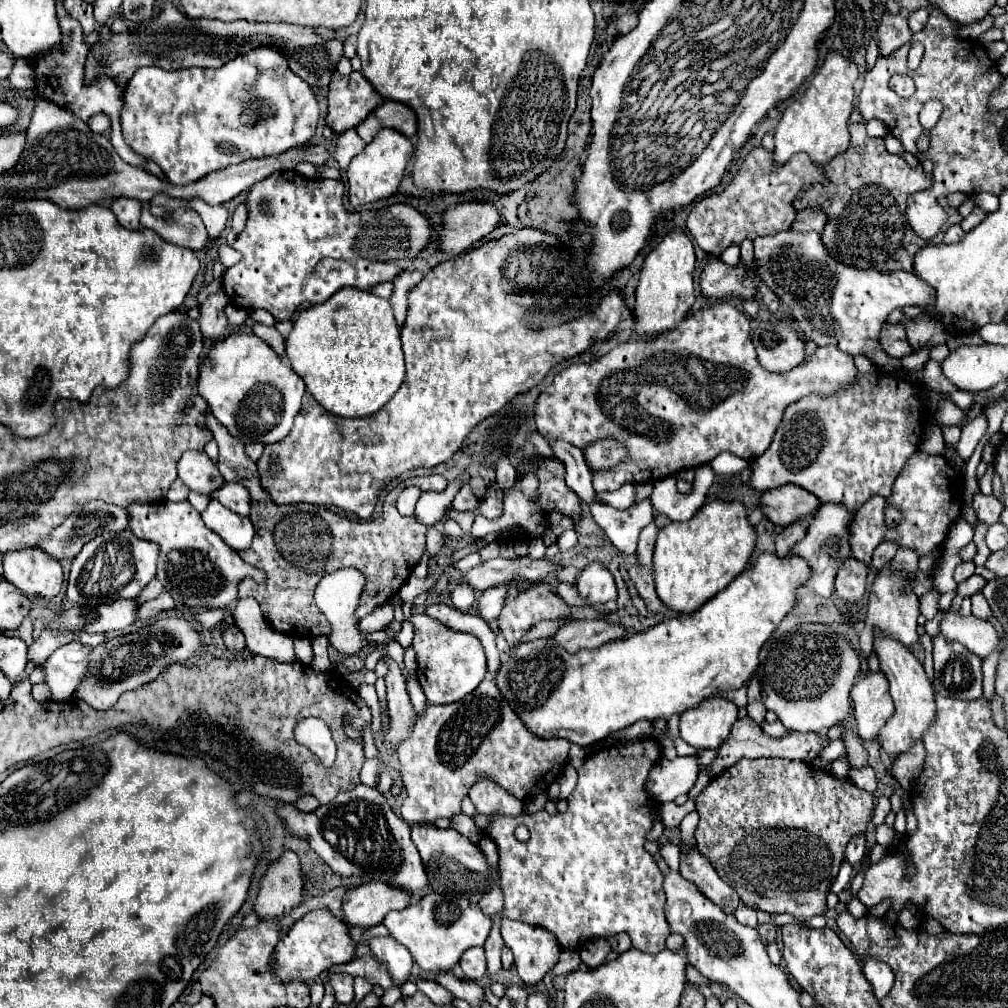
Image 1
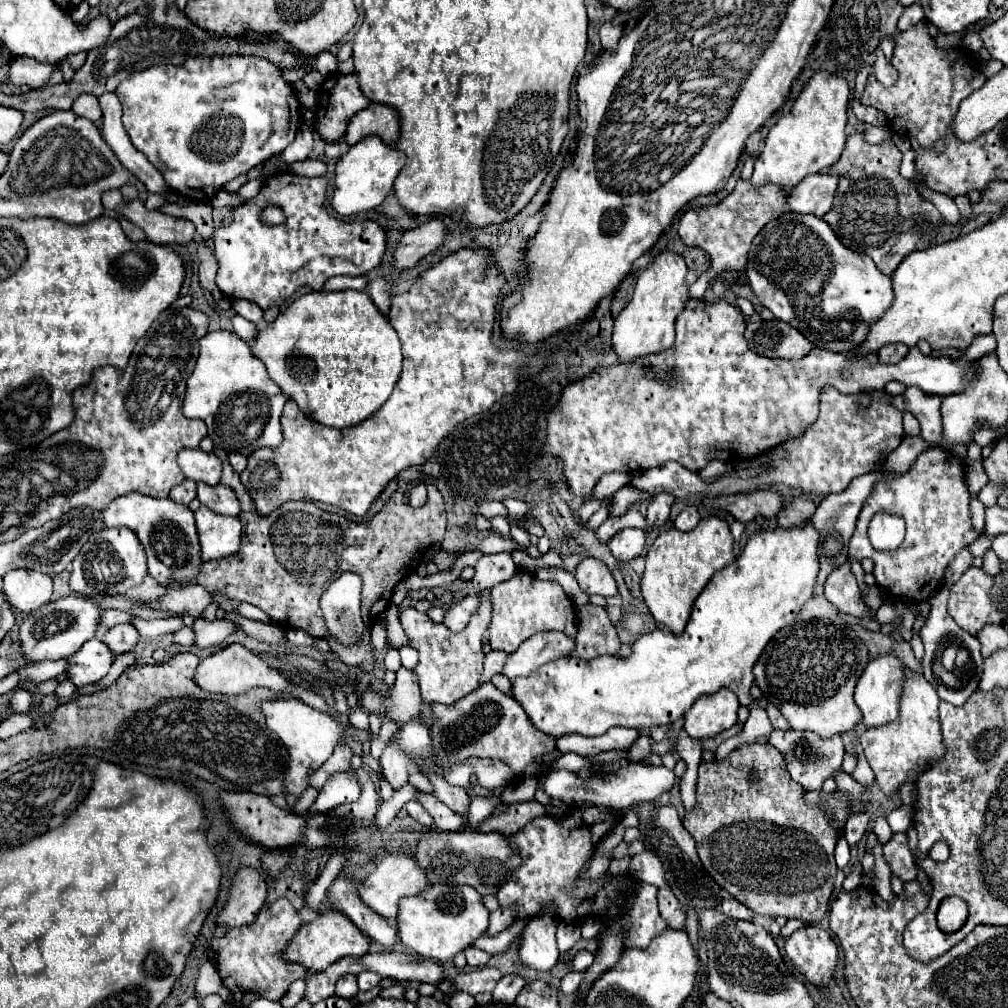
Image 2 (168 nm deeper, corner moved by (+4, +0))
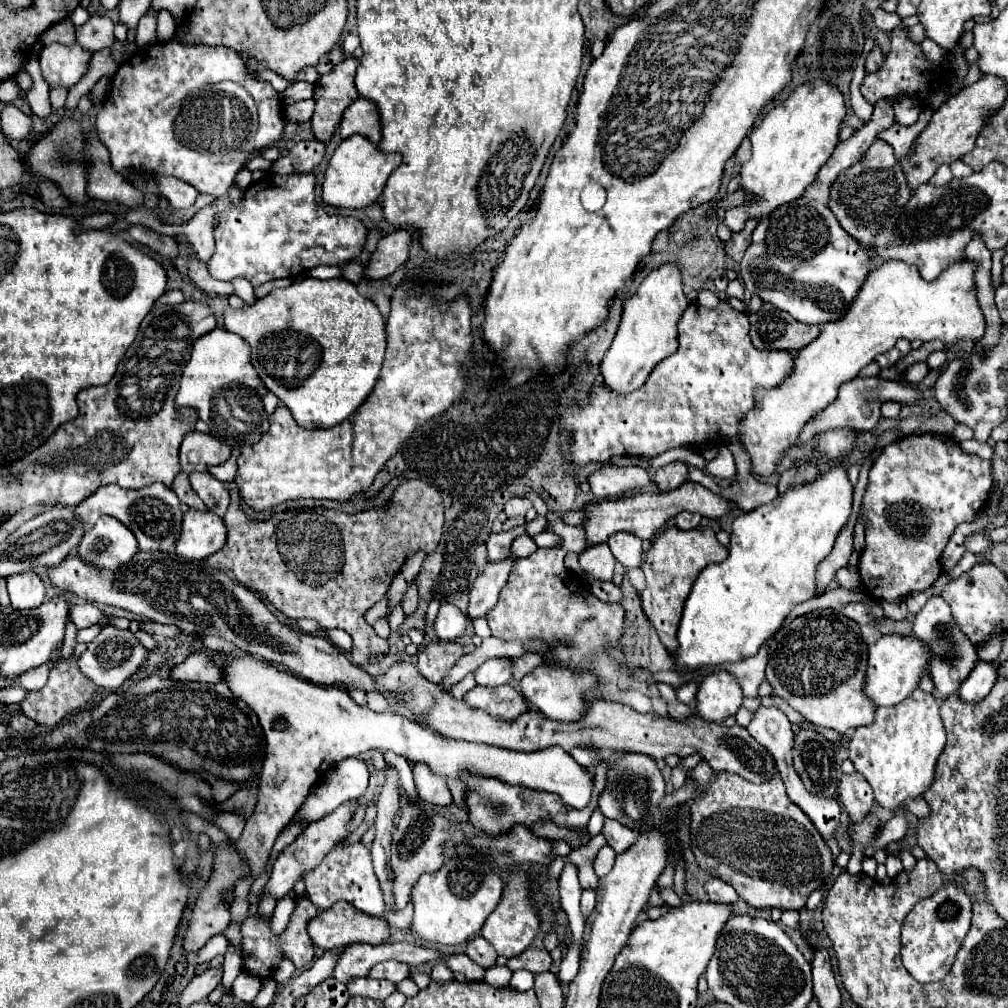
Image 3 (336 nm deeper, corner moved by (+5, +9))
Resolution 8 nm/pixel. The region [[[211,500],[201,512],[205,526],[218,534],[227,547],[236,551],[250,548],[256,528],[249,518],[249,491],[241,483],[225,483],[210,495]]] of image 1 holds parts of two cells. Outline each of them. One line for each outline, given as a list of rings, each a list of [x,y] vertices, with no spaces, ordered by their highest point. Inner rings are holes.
[[[225,483],[210,495],[211,499],[217,500],[225,508],[229,508],[232,512],[240,514],[240,516],[249,517],[250,512],[250,496],[249,491],[241,483]]]
[[[213,499],[200,515],[205,526],[218,534],[227,547],[236,551],[246,551],[250,548],[256,528],[249,517],[240,516]]]

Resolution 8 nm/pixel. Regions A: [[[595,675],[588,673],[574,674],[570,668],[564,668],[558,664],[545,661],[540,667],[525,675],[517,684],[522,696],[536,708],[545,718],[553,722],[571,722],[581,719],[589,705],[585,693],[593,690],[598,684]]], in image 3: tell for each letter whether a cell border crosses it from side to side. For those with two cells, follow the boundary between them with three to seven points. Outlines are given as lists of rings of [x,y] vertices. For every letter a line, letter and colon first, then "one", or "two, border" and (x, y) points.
A: one

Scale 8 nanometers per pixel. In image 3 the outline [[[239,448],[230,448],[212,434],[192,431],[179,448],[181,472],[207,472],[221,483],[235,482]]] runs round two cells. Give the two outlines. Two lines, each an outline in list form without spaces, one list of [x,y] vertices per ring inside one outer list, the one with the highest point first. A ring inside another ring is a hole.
[[[192,431],[184,436],[179,448],[179,464],[181,472],[207,472],[210,467],[224,463],[231,457],[233,448],[220,442],[212,434]]]
[[[233,448],[231,457],[227,461],[215,467],[210,467],[207,473],[218,479],[221,483],[235,482],[236,472],[238,472],[237,457],[239,457],[239,452],[239,448]]]

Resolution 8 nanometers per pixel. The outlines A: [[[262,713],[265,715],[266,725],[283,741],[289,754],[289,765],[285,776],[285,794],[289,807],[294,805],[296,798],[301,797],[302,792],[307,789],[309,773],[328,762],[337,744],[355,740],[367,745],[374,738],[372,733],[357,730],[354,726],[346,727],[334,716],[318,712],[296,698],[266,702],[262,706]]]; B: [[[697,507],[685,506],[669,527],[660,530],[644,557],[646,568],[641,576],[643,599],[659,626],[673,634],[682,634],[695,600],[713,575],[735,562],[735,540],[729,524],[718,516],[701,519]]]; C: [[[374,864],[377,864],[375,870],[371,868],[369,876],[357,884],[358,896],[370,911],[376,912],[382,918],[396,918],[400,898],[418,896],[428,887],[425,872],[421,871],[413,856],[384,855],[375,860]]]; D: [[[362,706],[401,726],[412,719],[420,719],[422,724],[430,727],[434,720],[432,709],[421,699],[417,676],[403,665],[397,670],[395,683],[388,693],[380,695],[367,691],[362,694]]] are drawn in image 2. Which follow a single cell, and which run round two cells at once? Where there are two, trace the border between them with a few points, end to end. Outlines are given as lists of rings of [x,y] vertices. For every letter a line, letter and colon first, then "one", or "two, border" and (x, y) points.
A: one
B: two, border (701, 519), (687, 531), (670, 526)
C: one
D: one

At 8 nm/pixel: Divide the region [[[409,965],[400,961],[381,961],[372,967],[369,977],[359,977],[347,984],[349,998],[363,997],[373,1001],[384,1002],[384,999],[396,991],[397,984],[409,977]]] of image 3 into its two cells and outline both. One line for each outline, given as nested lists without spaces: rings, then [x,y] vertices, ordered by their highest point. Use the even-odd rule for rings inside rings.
[[[387,960],[381,961],[381,963],[372,967],[369,977],[371,979],[385,980],[398,984],[403,979],[408,978],[410,972],[409,965],[400,963],[400,961]]]
[[[359,977],[347,984],[349,998],[363,997],[373,1001],[384,1002],[384,999],[396,991],[397,984],[390,981],[371,979],[371,977]]]

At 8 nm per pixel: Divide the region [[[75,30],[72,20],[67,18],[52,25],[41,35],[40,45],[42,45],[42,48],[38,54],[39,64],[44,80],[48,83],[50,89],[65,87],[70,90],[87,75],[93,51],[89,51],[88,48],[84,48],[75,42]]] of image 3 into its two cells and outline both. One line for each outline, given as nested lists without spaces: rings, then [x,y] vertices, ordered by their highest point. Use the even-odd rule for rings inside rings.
[[[69,18],[52,25],[40,38],[40,45],[51,45],[52,42],[69,45],[75,42],[75,30],[72,20]]]
[[[52,42],[42,46],[38,54],[42,75],[50,89],[65,87],[68,90],[87,75],[92,56],[93,51],[77,42],[69,45]]]

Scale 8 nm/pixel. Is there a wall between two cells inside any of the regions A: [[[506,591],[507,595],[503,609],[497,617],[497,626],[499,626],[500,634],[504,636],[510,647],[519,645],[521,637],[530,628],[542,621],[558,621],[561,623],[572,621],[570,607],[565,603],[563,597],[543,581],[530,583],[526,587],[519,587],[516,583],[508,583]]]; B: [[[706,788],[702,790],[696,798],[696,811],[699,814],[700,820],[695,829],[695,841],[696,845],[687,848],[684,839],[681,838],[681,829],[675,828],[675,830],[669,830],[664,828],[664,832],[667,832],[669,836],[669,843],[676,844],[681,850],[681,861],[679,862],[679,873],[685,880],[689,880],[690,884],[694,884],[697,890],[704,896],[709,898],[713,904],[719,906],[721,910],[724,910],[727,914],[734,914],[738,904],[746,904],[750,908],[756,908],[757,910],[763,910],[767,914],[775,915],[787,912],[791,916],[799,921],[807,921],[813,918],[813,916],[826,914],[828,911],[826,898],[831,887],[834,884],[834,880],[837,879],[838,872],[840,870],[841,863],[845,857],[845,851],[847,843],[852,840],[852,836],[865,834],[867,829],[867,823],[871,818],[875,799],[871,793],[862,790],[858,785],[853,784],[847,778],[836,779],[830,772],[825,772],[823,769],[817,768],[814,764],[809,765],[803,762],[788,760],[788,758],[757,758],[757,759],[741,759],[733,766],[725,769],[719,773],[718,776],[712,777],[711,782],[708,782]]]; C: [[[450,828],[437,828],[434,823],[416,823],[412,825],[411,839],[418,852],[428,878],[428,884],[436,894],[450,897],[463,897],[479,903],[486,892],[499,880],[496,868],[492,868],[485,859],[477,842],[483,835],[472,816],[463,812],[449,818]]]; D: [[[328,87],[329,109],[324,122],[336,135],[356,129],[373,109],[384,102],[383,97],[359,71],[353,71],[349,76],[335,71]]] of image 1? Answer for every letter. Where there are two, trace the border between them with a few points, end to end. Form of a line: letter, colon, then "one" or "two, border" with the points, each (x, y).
A: one
B: two, border (695, 845), (715, 871), (737, 894), (740, 902)
C: two, border (450, 828), (462, 833), (476, 843)
D: one

